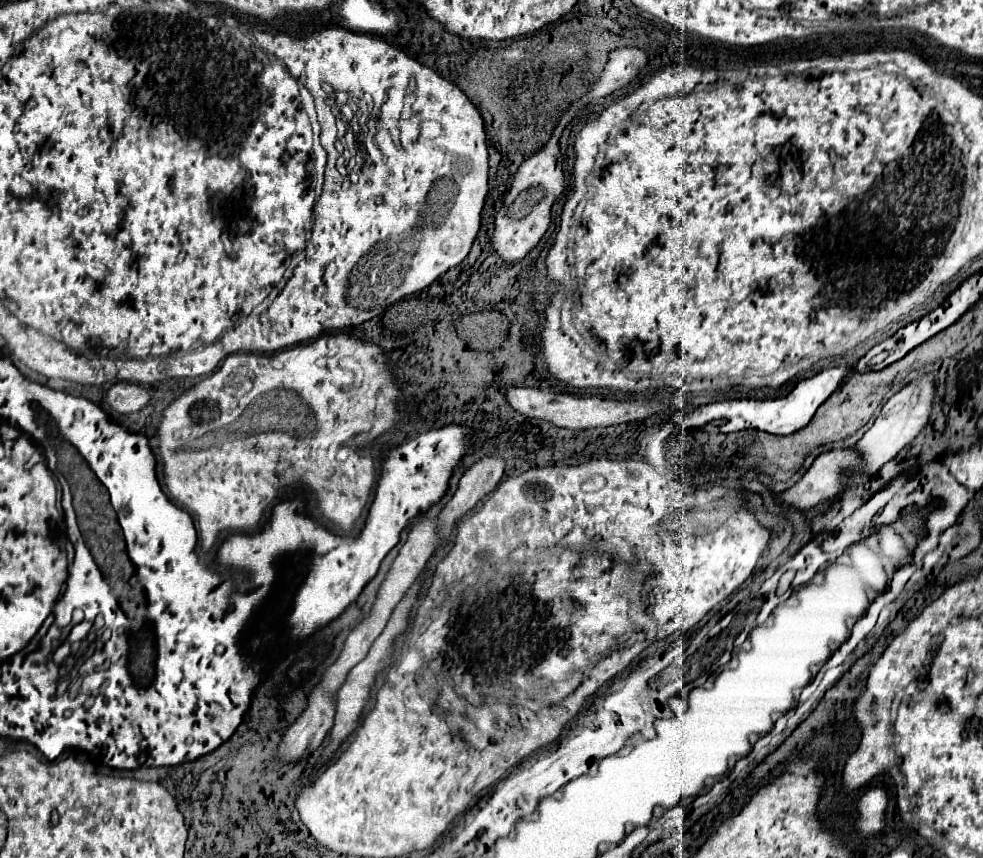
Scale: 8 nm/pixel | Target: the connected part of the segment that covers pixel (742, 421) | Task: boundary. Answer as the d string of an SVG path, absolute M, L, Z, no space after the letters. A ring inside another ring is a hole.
M840 366L840 368L830 368L830 370L822 370L820 374L816 374L814 378L802 380L788 396L784 398L772 398L772 400L722 400L722 402L714 402L714 404L706 404L694 410L684 410L684 412L674 412L668 420L664 420L664 424L680 424L684 428L700 428L700 430L708 430L708 424L712 420L720 420L722 418L722 434L728 432L740 432L746 428L752 430L762 430L762 432L770 432L770 434L794 434L800 428L804 428L814 412L818 410L818 406L834 392L838 390L844 380L848 378L850 366Z

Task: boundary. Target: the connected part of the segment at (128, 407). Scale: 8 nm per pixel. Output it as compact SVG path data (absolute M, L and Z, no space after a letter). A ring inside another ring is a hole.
M120 382L120 384L114 384L108 390L106 400L108 400L108 404L110 404L110 408L114 412L130 414L130 412L142 410L150 402L150 394L142 386L138 386L138 384Z

